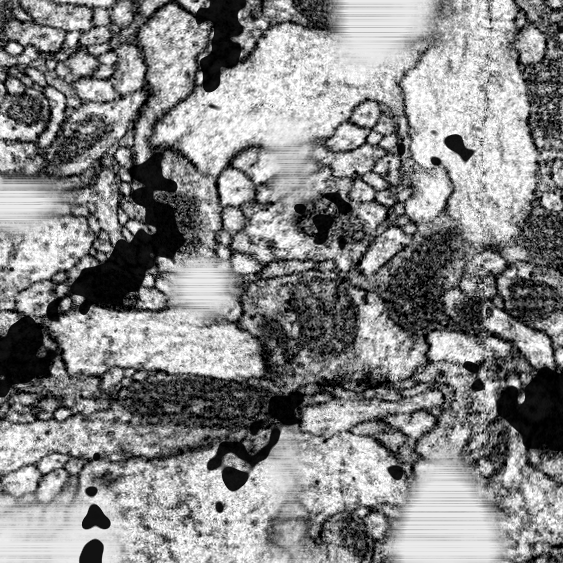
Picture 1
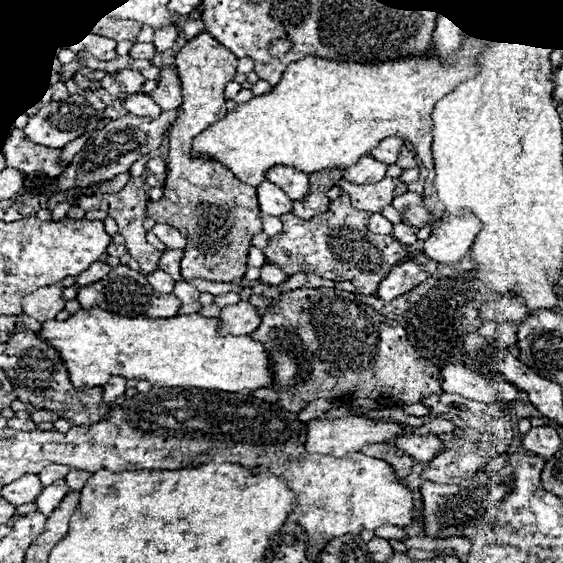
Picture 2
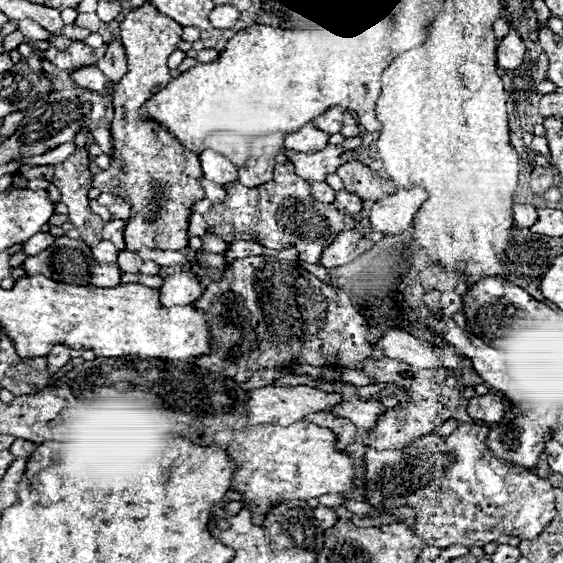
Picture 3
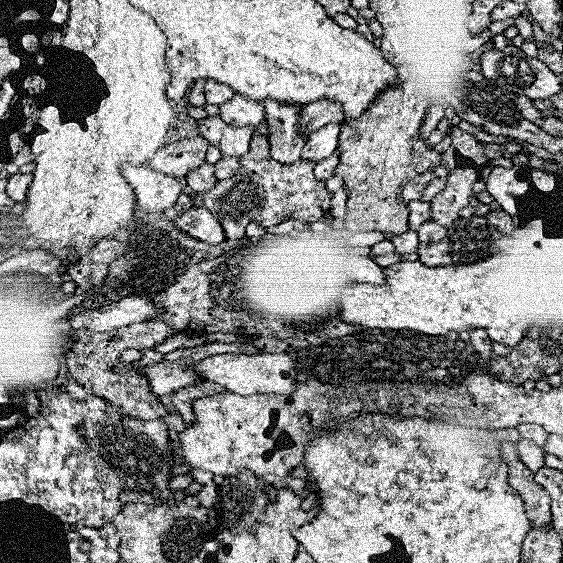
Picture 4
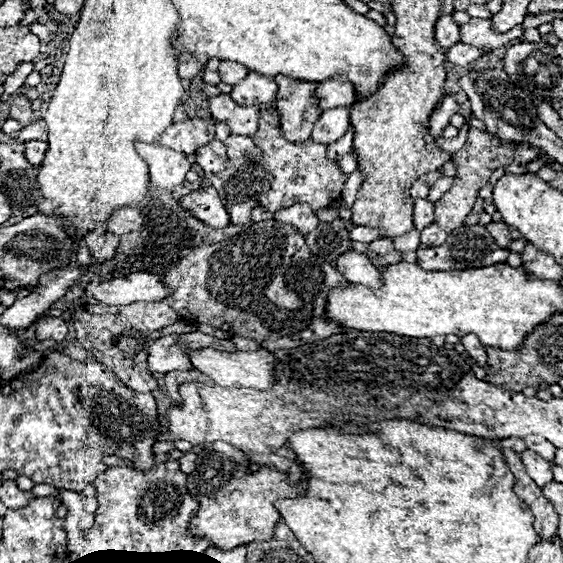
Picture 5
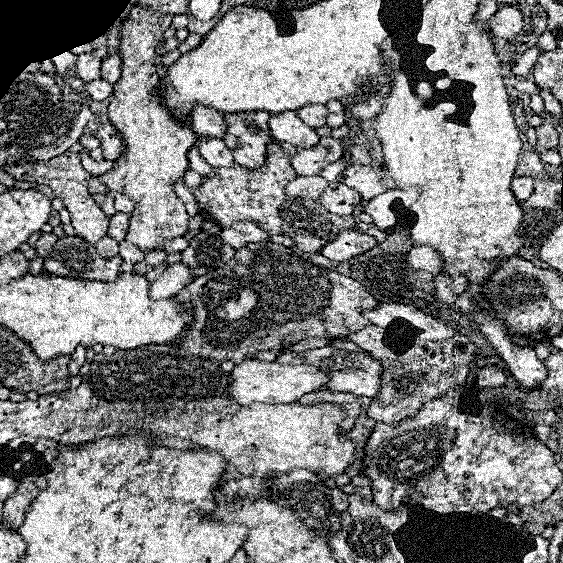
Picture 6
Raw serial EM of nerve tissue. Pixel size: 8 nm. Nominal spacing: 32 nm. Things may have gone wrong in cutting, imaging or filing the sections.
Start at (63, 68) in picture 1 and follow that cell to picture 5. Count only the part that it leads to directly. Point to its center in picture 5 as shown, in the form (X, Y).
(477, 33)

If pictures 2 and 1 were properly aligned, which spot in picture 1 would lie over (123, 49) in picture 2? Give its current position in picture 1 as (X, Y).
(74, 38)

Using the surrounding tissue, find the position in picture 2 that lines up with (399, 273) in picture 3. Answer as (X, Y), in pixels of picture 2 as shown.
(454, 306)

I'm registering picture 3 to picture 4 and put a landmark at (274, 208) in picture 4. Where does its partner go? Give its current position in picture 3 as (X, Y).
(265, 229)

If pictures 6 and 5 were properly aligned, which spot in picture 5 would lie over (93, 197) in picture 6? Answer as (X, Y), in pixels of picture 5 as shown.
(449, 181)

